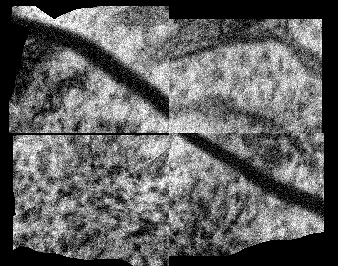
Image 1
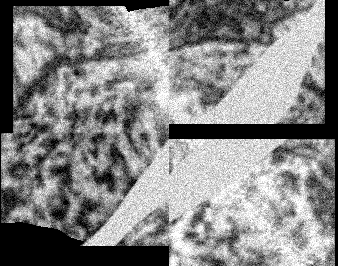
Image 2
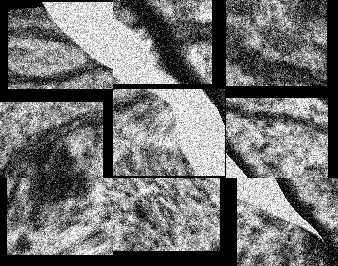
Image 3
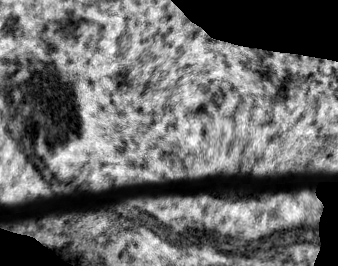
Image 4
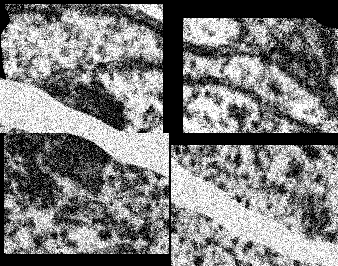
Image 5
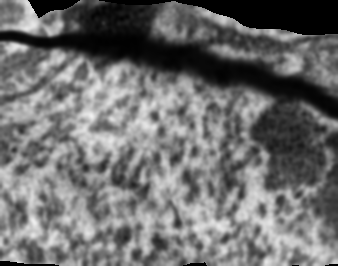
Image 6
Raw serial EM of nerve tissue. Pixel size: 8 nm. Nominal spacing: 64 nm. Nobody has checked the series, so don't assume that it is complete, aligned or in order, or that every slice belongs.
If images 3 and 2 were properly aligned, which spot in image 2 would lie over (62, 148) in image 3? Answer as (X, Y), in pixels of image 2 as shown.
(316, 170)

